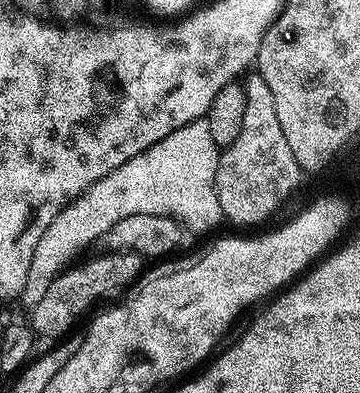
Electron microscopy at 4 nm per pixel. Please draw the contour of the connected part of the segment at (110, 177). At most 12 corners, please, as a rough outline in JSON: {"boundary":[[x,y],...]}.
{"boundary":[[186,123],[77,196],[37,241],[35,307],[90,243],[133,213],[222,224],[221,148]]}

